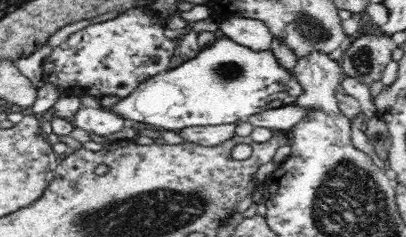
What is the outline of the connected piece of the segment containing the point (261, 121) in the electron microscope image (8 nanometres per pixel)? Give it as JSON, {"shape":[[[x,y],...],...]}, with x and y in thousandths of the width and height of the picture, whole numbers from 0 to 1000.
{"shape":[[[717,439],[687,451],[685,460],[667,460],[650,477],[618,485],[618,494],[608,494],[608,502],[603,498],[603,519],[618,519],[623,536],[658,536],[658,544],[675,557],[704,557],[756,485],[759,468],[754,468],[754,460]]]}

